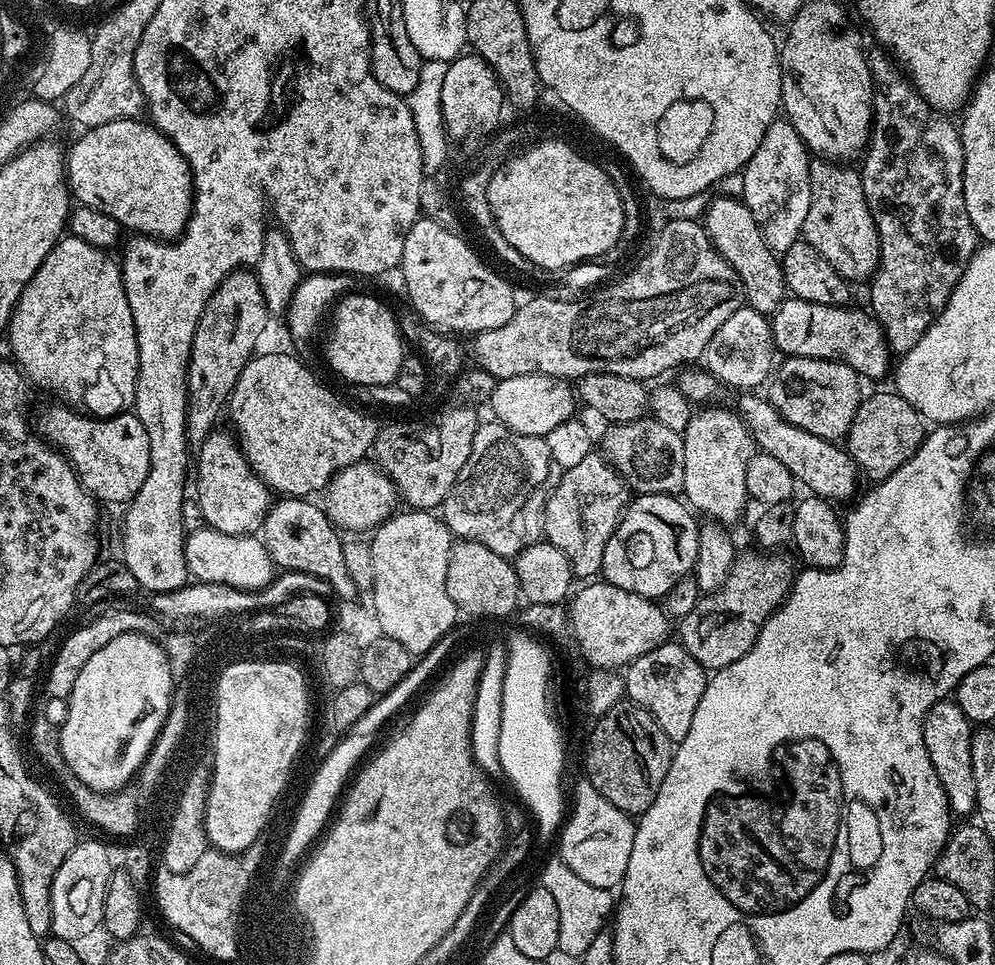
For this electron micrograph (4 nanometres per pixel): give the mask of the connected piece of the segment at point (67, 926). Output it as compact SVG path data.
M96 840L81 841L72 848L70 854L63 860L54 876L54 882L51 884L51 935L53 937L78 944L80 940L88 937L96 928L98 930L101 927L105 906L105 900L102 899L102 892L105 892L104 882L109 882L114 870L114 868L106 868L104 853L107 851L109 851L109 847L105 843Z

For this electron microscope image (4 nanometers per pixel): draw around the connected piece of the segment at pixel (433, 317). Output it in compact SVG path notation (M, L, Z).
M427 218L416 220L406 234L406 246L402 250L398 265L399 271L404 271L404 288L408 291L417 314L428 323L425 325L435 326L452 334L475 334L506 326L506 322L512 320L512 315L518 307L516 292L494 269L484 265L483 258L461 236L459 231L451 232L445 226L440 226L437 221Z

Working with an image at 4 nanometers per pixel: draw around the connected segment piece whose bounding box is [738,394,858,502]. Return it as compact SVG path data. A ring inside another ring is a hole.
M744 394L738 405L740 417L750 430L755 447L761 452L770 454L770 458L778 458L786 470L801 485L808 487L807 491L823 500L837 502L847 496L855 497L856 474L858 467L839 443L824 440L817 434L808 433L798 426L792 425L775 409L768 398L756 396L760 394Z

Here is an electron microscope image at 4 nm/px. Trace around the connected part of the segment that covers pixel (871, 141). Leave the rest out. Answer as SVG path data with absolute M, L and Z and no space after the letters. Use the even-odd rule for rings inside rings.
M875 51L867 53L873 80L872 128L862 153L864 165L858 168L880 243L880 265L870 281L870 311L880 323L889 349L903 354L911 350L927 328L936 322L976 252L978 237L970 222L970 214L966 214L966 198L962 190L964 151L959 127L953 121L951 124L945 113L928 105L926 98L922 98L920 91L887 51Z

